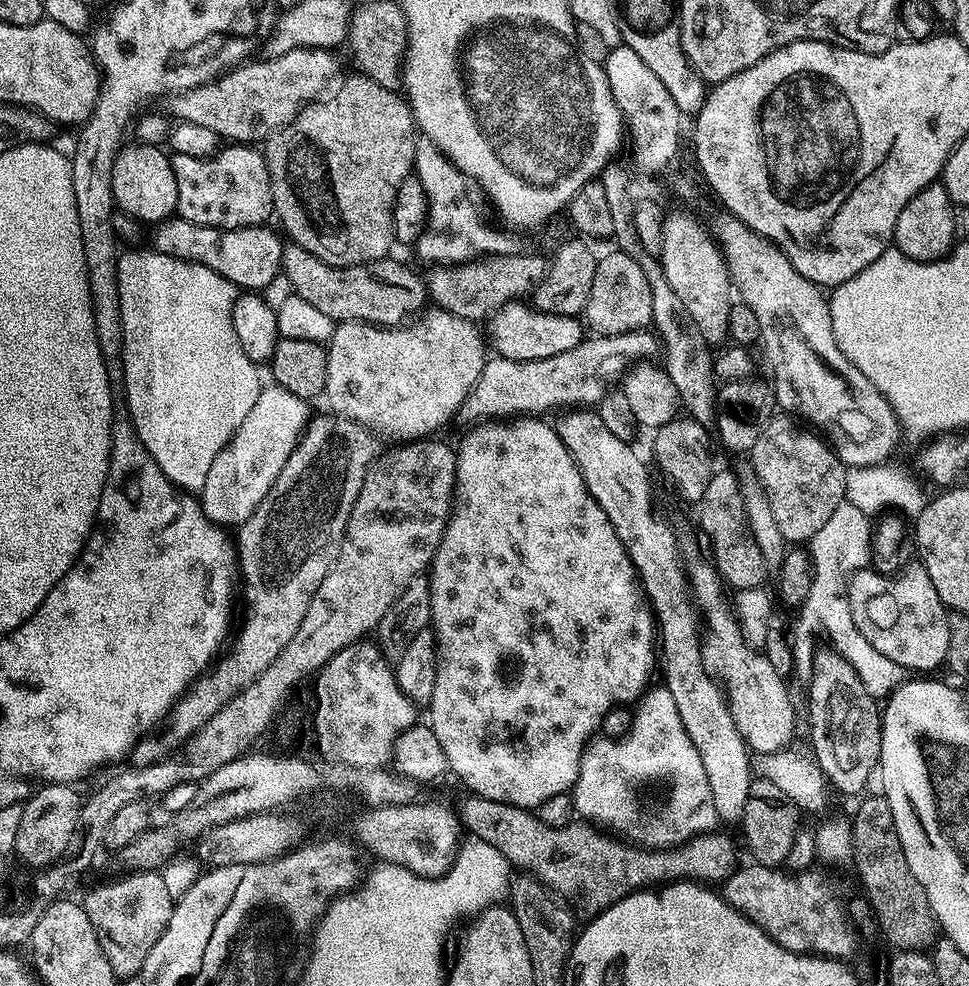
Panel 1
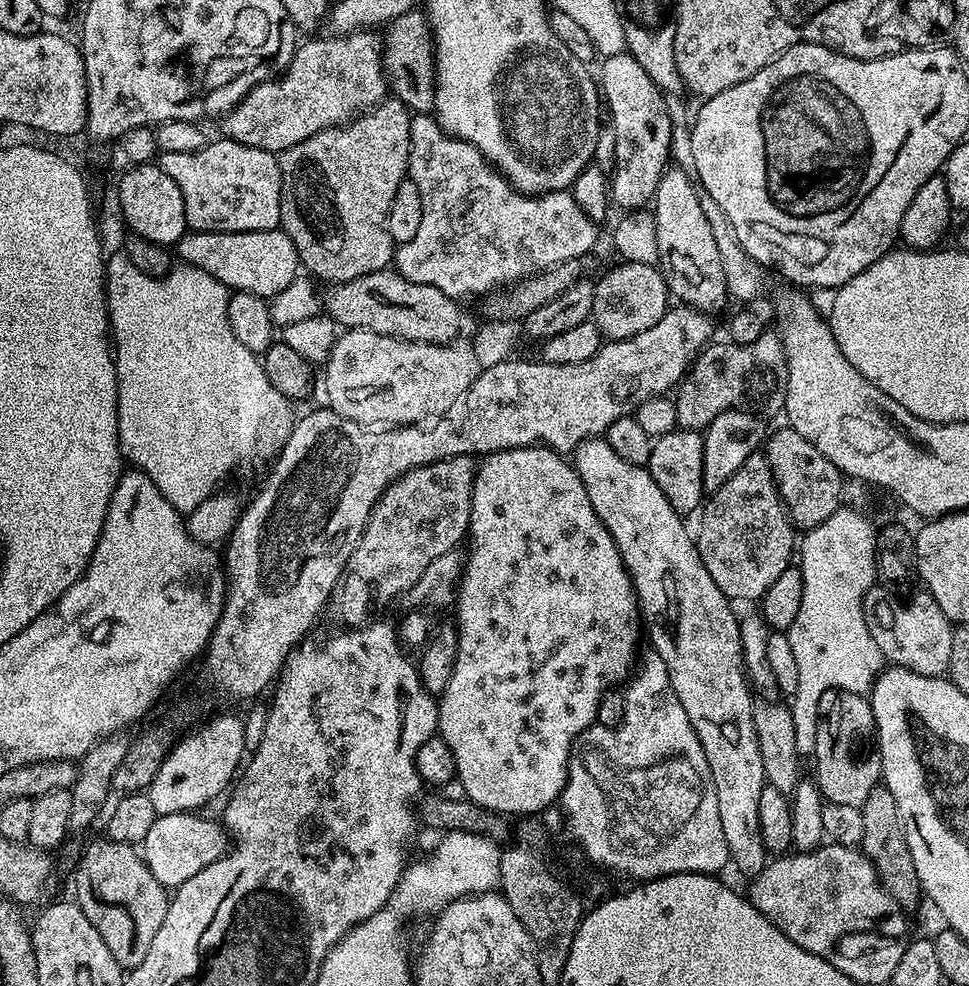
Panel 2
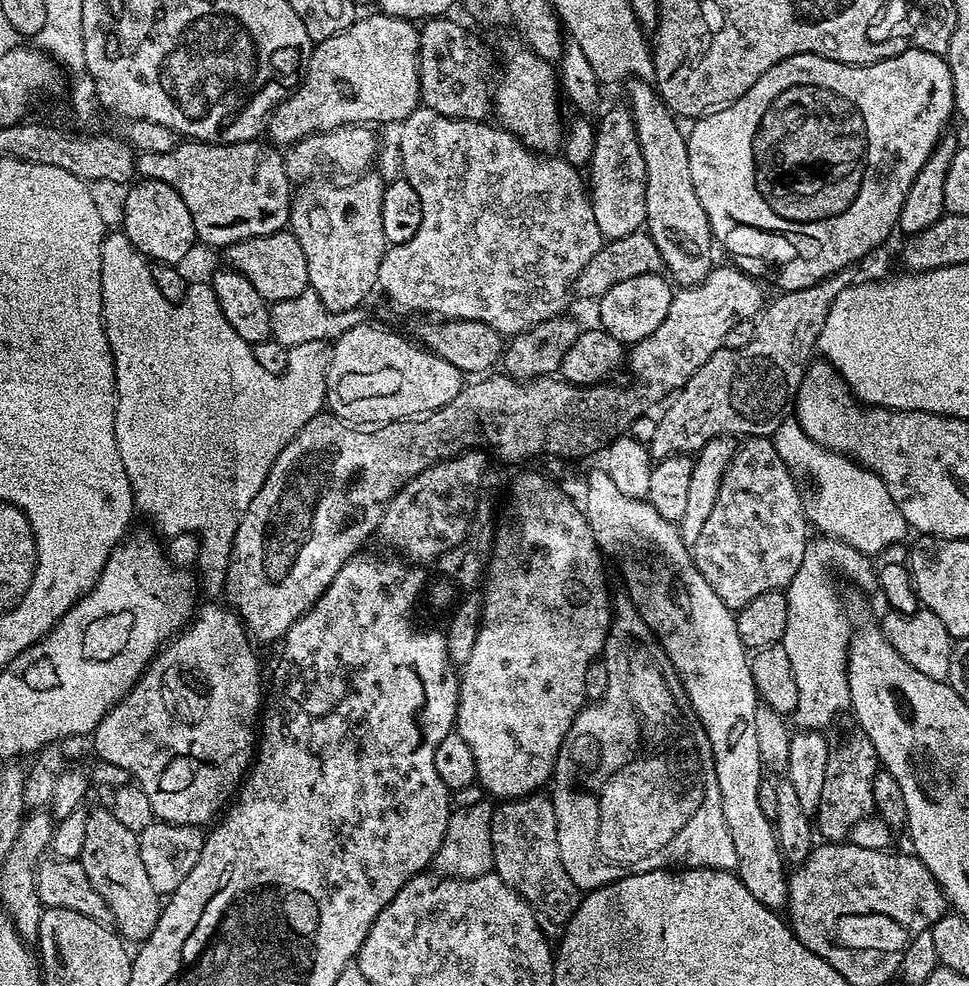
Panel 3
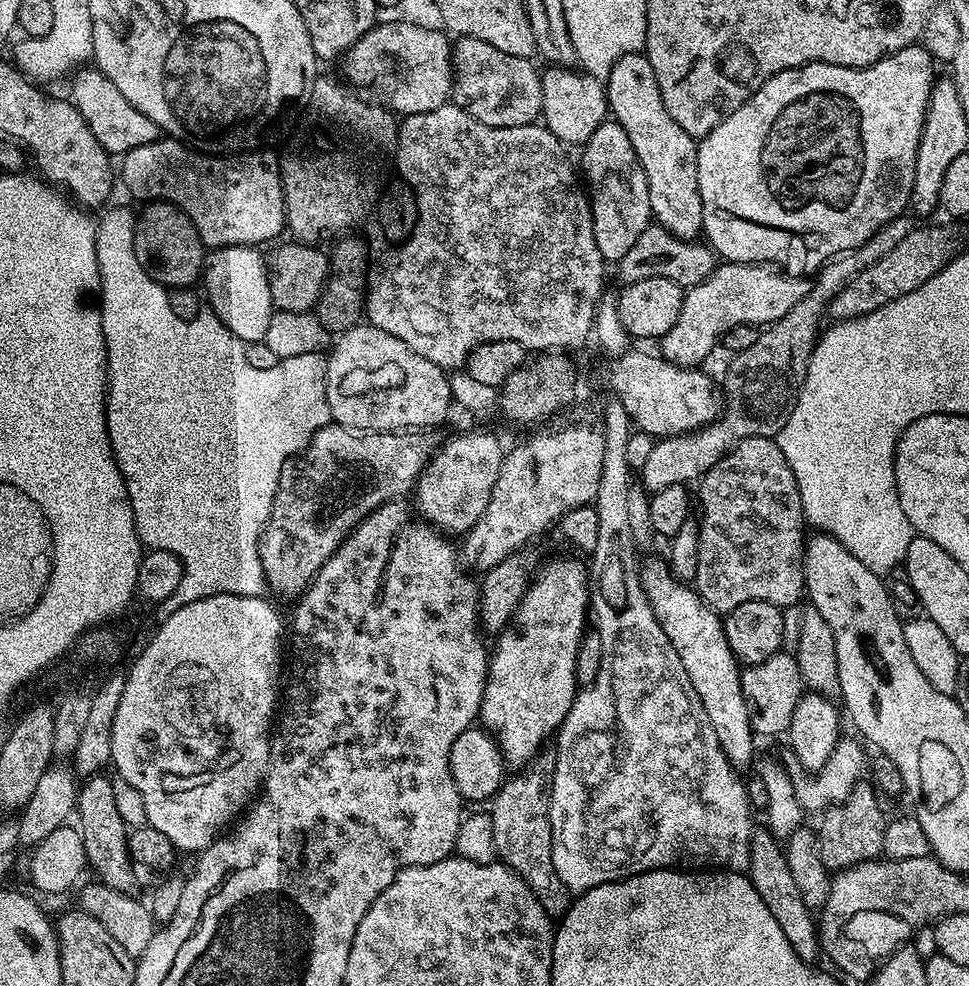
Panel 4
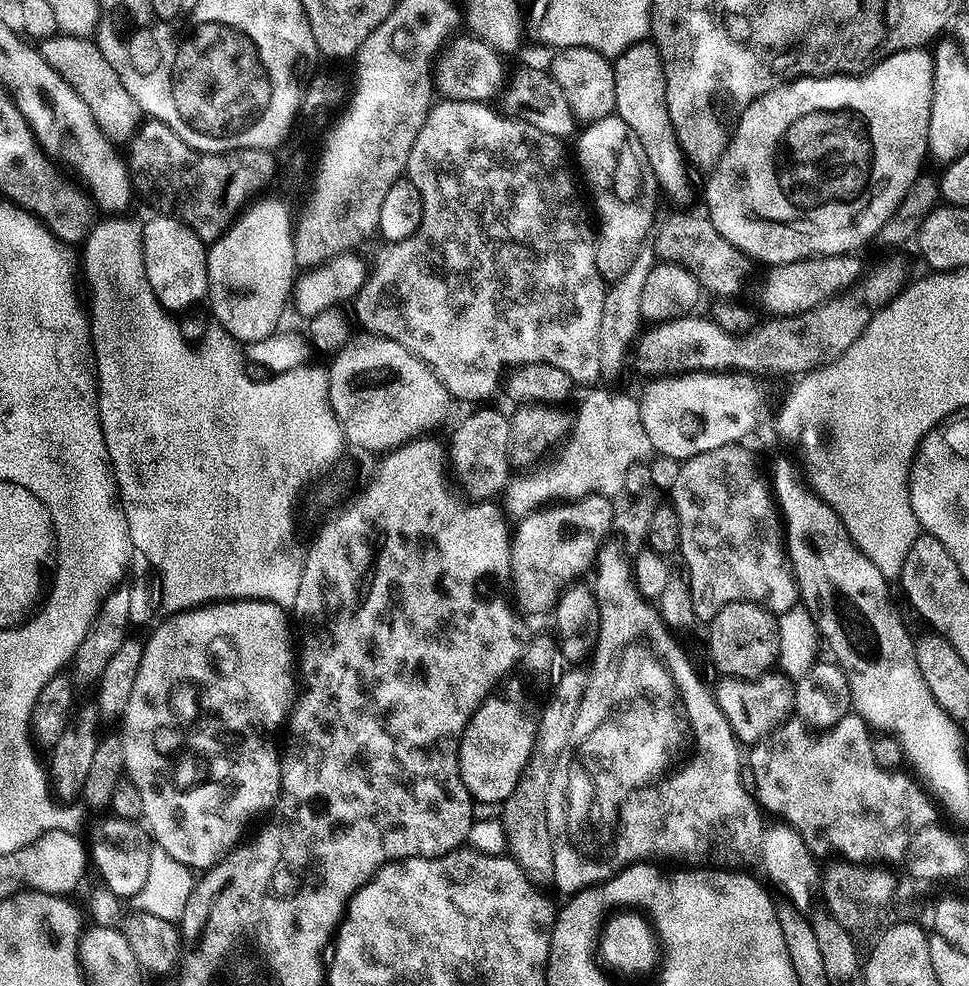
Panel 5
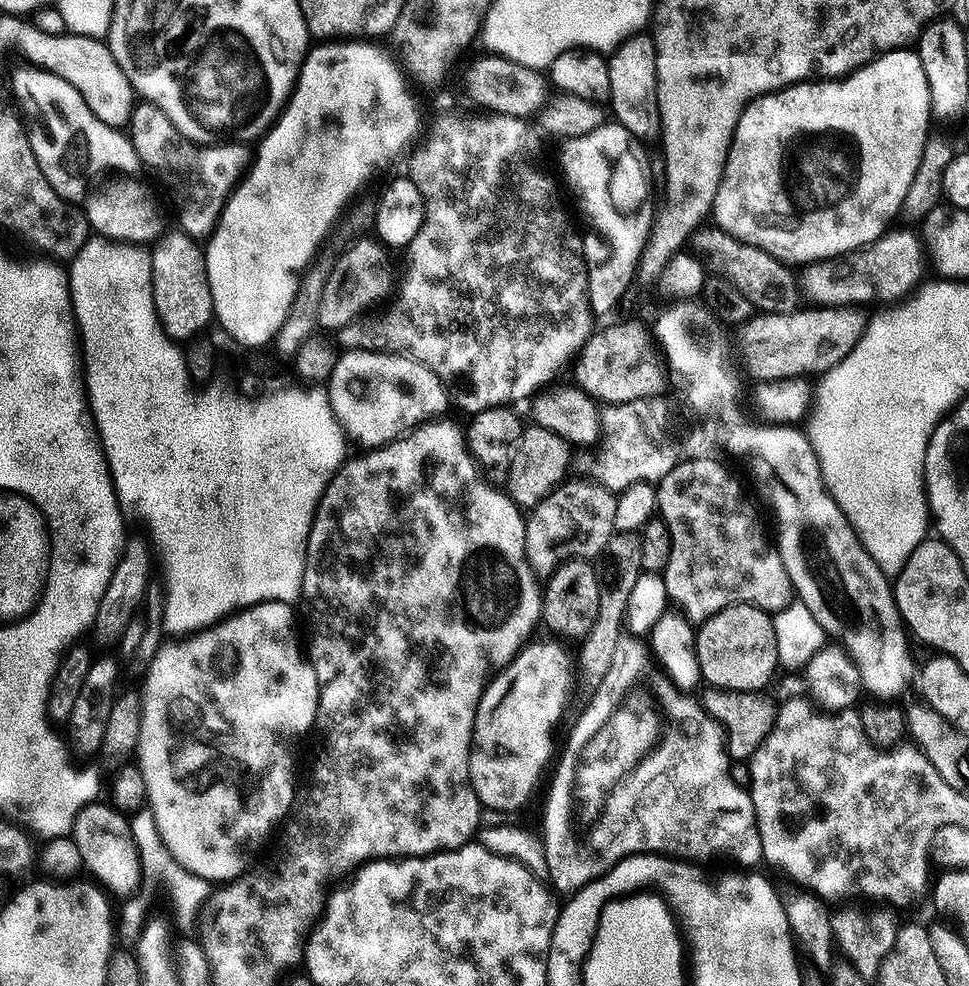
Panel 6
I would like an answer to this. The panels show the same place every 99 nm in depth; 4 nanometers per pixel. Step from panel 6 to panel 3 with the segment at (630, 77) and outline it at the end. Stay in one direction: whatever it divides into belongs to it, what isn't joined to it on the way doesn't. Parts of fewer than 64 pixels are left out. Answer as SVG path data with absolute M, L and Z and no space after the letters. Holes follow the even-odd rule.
M635 78L627 81L627 107L636 124L640 149L646 162L646 231L654 238L654 246L664 259L667 275L677 285L701 284L713 270L712 227L694 194L694 182L690 182L690 154L685 133L680 132L677 117L668 111L660 99L660 93L649 81Z

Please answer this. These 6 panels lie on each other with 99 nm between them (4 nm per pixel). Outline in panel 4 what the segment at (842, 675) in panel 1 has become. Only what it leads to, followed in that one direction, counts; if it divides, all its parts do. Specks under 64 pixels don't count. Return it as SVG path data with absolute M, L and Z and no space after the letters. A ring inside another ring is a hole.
M861 782L843 803L823 813L824 821L818 827L820 857L829 870L849 868L861 860L875 860L883 853L886 817L884 818L884 812L880 809L879 799L881 797L875 787Z

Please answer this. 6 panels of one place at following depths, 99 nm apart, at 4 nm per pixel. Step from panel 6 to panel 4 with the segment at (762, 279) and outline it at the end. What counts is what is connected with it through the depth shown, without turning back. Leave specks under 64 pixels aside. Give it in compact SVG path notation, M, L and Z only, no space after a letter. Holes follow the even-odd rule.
M651 223L638 234L638 242L626 250L626 254L618 262L621 285L642 282L642 278L670 278L682 289L698 286L716 269L718 257L707 243L696 240L683 240L658 223Z

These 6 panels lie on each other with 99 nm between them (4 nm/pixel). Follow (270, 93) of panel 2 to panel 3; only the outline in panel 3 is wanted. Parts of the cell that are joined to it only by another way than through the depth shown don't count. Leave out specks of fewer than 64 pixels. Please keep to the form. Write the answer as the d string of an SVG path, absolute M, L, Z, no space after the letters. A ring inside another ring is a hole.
M379 10L373 12L373 16L361 15L349 28L319 41L313 47L298 87L266 121L266 136L273 145L297 144L302 138L344 128L347 124L395 125L403 122L415 108L421 107L420 34L417 25L411 20L387 16Z

